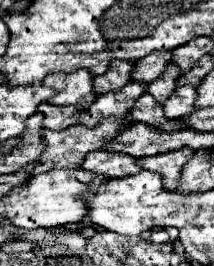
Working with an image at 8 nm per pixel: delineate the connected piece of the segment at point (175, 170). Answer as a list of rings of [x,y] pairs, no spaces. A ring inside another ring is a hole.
[[[185,147],[185,149],[179,149],[179,151],[155,155],[155,157],[143,157],[143,159],[137,161],[137,165],[145,171],[159,173],[163,177],[163,189],[173,191],[175,185],[179,185],[183,165],[193,157],[193,153],[195,153],[193,149]]]

